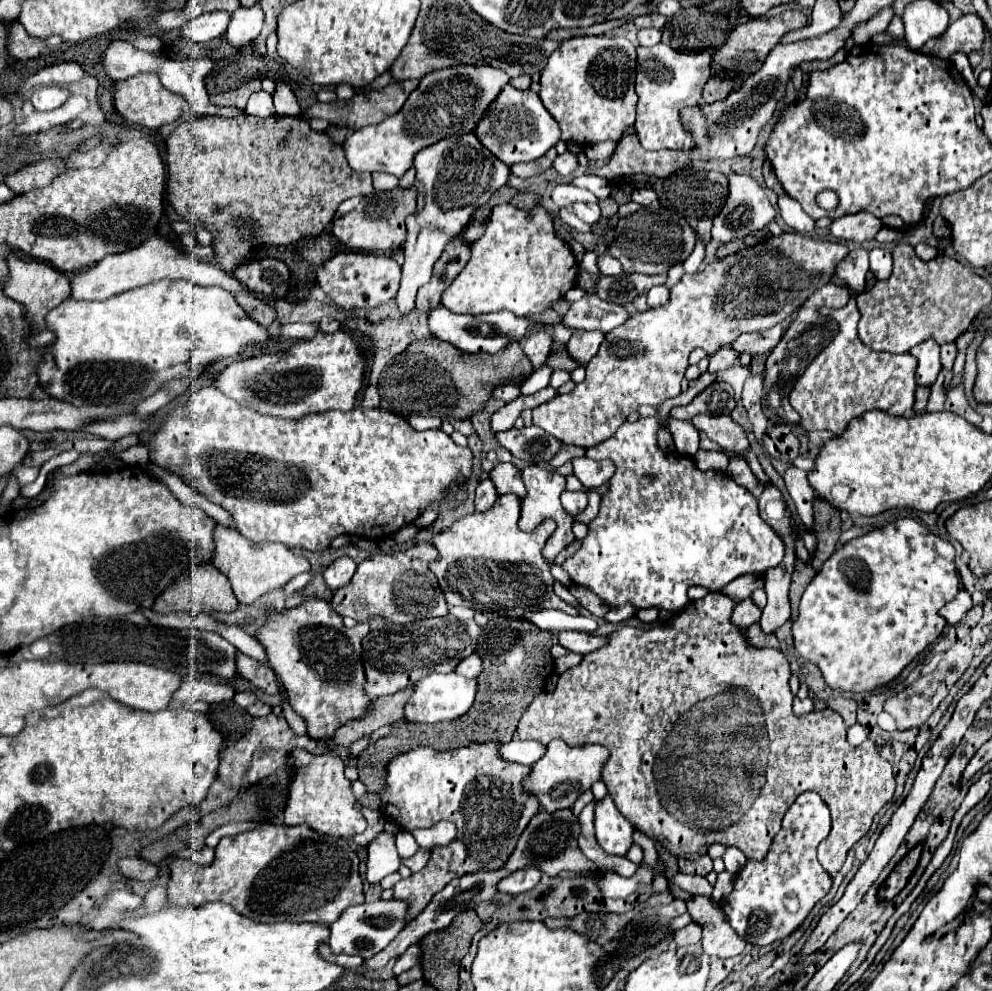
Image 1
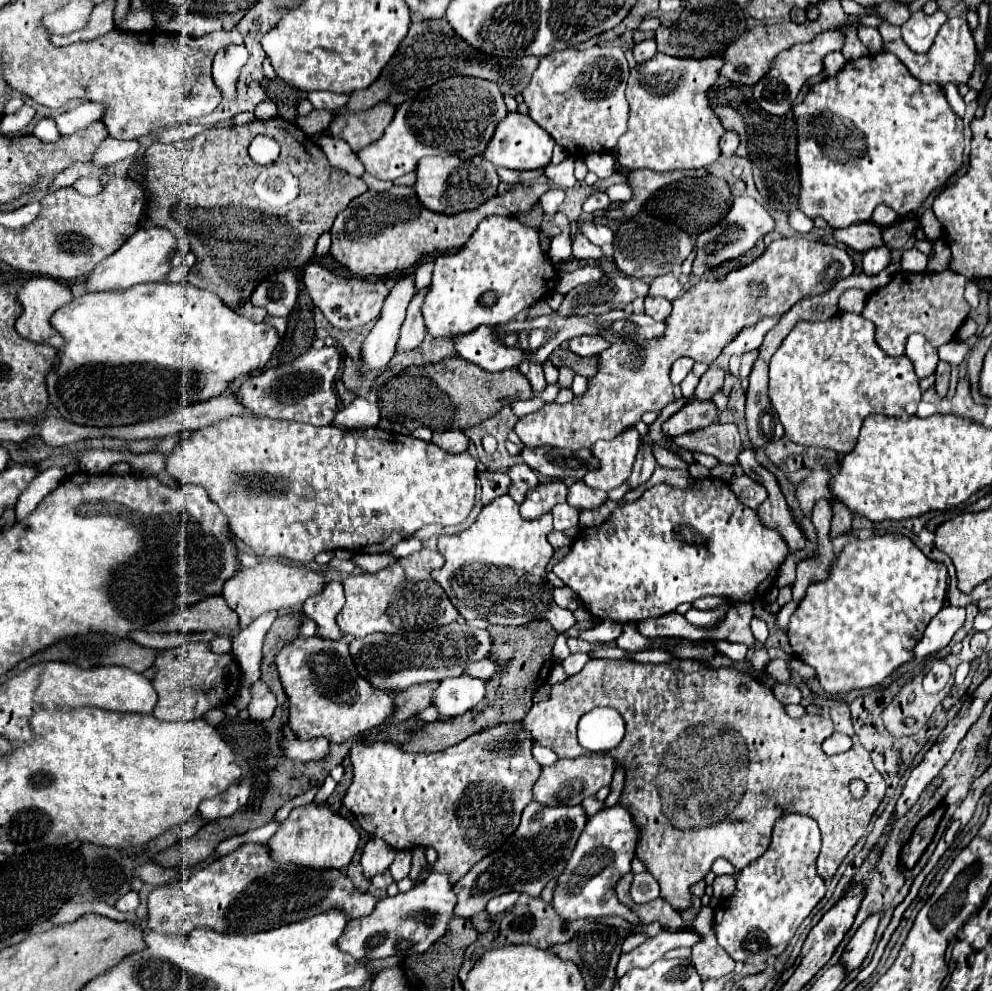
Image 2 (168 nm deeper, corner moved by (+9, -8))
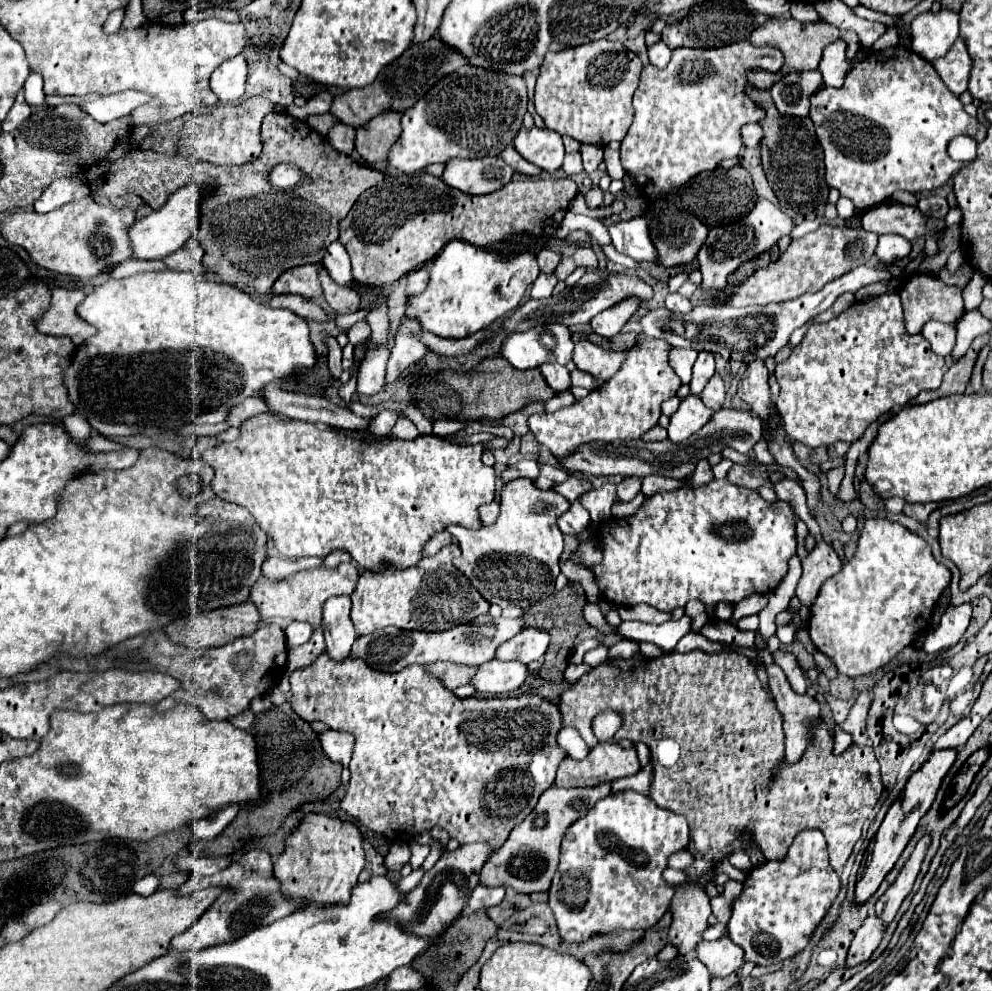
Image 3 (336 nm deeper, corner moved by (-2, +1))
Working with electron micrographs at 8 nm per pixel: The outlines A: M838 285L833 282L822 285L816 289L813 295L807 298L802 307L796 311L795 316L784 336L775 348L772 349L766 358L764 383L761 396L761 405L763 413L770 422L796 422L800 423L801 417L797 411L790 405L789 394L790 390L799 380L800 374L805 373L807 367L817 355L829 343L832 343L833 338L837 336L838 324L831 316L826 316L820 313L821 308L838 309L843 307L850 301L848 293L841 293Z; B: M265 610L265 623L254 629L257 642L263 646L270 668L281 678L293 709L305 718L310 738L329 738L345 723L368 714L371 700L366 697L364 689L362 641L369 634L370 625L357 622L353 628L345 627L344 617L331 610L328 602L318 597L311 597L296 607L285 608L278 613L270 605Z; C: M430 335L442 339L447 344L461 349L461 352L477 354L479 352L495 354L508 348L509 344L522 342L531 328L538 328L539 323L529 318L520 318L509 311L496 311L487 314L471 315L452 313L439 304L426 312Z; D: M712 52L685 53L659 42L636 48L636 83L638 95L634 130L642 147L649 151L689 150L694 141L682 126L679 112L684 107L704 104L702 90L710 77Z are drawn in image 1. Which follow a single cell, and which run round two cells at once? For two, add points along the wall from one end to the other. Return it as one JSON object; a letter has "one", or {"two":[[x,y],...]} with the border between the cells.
{"A":"one","B":"one","C":"one","D":"one"}

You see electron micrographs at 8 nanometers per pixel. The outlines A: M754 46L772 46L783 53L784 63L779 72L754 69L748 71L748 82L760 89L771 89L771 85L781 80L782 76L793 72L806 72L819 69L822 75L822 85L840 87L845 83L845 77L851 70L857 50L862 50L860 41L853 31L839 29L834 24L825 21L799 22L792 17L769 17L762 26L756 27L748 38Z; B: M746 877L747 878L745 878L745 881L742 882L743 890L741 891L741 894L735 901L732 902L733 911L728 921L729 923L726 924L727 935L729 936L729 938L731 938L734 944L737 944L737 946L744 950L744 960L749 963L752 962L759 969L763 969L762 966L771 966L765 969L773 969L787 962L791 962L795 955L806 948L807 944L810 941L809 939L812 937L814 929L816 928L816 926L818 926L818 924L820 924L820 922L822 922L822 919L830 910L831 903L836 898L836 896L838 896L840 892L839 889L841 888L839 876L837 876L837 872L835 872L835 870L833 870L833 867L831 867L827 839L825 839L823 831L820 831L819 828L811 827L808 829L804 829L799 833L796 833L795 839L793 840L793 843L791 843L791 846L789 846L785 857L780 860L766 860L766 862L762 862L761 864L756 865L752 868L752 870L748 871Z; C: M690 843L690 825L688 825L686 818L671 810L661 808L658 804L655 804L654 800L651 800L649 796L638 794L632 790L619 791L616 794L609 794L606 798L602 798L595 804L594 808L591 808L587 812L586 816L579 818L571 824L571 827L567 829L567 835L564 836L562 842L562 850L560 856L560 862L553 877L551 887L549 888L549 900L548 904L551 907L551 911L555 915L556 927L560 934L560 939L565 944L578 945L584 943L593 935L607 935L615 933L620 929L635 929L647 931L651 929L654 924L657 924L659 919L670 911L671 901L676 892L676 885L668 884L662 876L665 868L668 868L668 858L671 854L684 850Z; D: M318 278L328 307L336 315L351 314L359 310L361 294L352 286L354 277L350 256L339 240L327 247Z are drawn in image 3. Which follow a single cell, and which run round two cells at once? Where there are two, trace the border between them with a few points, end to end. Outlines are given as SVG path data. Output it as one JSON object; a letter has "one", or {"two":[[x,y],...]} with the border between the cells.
{"A":{"two":[[852,62],[846,56],[845,42],[841,38],[837,38],[822,50],[818,68]]},"B":"one","C":"one","D":{"two":[[322,265],[326,267],[330,277],[341,286],[351,285]]}}

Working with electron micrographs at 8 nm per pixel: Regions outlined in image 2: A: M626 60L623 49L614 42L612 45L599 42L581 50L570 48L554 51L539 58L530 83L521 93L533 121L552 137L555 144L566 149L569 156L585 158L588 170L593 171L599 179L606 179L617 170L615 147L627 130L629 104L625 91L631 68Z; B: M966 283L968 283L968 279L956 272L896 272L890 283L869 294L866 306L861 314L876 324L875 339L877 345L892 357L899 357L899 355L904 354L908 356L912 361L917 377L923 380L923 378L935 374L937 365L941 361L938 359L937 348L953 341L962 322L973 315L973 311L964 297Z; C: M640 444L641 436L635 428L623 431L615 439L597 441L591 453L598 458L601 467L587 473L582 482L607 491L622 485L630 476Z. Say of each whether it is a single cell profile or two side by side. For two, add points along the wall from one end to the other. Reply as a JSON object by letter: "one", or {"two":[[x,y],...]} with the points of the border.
{"A":{"two":[[613,153],[611,151],[590,152],[585,158]]},"B":{"two":[[937,347],[919,332],[913,332],[906,339],[904,345],[905,353]]},"C":"one"}

